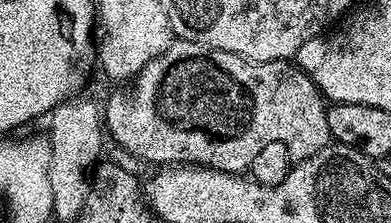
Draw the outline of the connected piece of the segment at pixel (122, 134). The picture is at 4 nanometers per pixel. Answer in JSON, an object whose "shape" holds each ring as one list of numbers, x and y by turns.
{"shape":[[172,39,171,44,149,66,145,66,138,72,134,80,130,81,128,92,115,92,105,104,105,132,108,137,111,136,128,152,131,156,136,156,139,160,144,160,151,166,178,166,180,164,193,164,205,168,216,168,222,172,232,174,243,174,248,171,257,158,261,146,269,140,280,140,291,155,292,161,298,162,317,154,322,148,328,147,332,143,331,131,329,130,329,118,327,117,328,105,325,103,325,97,319,88,302,72,291,60,274,60,273,62,257,62,245,60,242,56,232,52,222,52,216,48,206,48,197,42,188,40]]}

